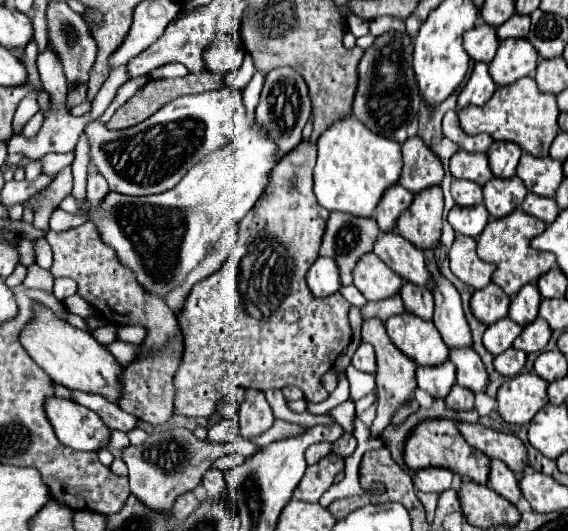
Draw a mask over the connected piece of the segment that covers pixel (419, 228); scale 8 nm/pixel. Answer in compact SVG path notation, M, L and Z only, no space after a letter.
M440 186L418 192L412 206L400 216L396 230L418 250L434 250L442 236L442 208Z

